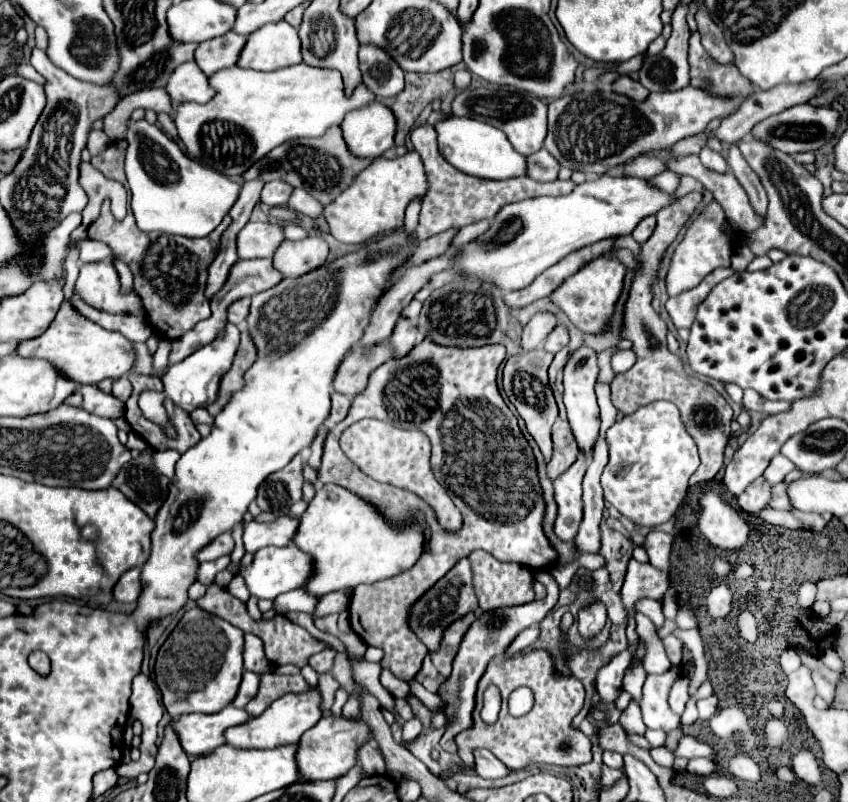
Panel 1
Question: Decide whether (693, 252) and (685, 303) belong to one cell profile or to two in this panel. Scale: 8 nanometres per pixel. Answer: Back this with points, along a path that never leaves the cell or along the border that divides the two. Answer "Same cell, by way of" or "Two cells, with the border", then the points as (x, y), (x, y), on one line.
Two cells, with the border (670, 297), (676, 297), (678, 294), (685, 293), (686, 290), (695, 288), (714, 270), (721, 267), (731, 267)

